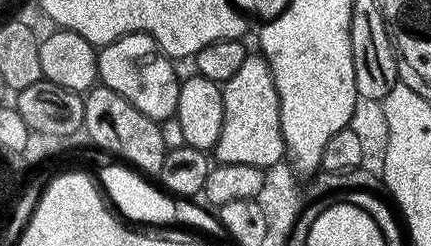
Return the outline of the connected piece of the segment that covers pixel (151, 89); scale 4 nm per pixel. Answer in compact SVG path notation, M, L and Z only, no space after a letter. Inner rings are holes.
M129 32L112 44L103 45L98 52L99 83L122 94L122 98L157 122L173 119L176 114L180 80L172 67L173 61L156 47L155 40L145 32Z

